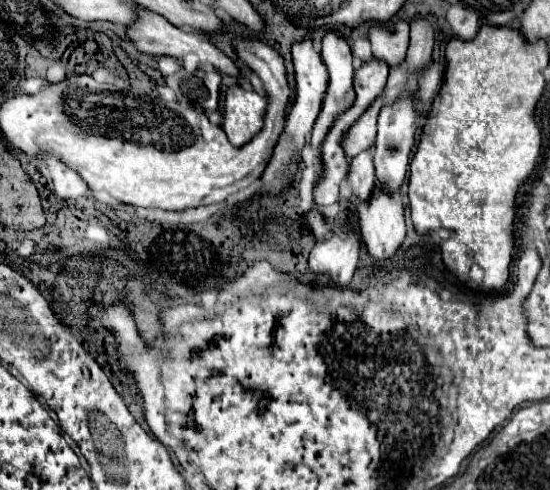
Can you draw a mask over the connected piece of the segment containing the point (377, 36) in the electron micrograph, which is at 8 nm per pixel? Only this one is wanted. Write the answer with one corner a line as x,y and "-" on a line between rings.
398,20
390,28
386,26
372,26
370,28
370,44
374,58
388,62
390,66
404,60
408,50
408,22

